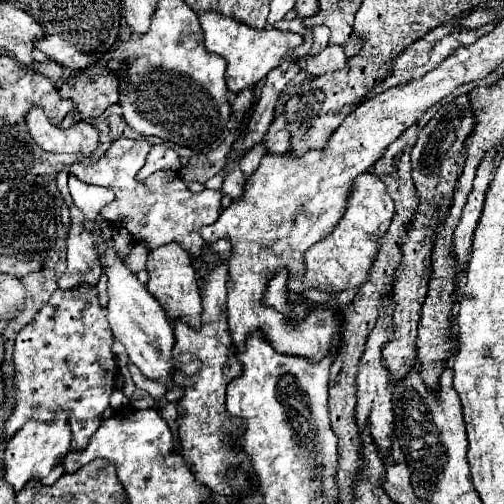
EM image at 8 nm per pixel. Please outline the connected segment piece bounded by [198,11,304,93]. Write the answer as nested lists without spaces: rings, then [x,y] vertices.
[[[200,11],[198,13],[200,27],[204,31],[204,47],[226,59],[226,85],[232,93],[238,93],[246,87],[258,85],[270,69],[274,69],[288,49],[302,45],[302,35],[290,33],[290,31],[278,31],[278,29],[254,29],[246,23],[240,23],[232,17],[226,17],[218,11]]]

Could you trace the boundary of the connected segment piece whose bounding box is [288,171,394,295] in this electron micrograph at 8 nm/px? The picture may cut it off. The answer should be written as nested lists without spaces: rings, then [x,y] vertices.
[[[366,171],[360,177],[356,177],[352,181],[348,205],[340,223],[334,227],[334,231],[328,237],[324,237],[304,253],[306,271],[298,275],[290,275],[288,289],[294,293],[302,293],[304,289],[314,287],[318,291],[336,295],[340,291],[362,285],[368,279],[368,271],[380,247],[378,241],[386,233],[392,215],[394,215],[394,203],[386,193],[384,183],[372,171]]]

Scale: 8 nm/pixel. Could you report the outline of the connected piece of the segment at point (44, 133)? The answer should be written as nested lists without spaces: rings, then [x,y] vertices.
[[[32,107],[26,113],[26,127],[32,139],[44,149],[52,153],[84,153],[92,155],[98,143],[98,131],[86,123],[74,123],[70,129],[62,129],[50,125],[42,107]]]

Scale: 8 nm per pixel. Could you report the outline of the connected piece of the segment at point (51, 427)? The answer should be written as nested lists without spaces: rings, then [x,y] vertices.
[[[58,413],[52,421],[28,421],[6,445],[4,451],[4,479],[14,485],[18,493],[30,479],[38,479],[42,485],[54,485],[56,479],[62,475],[62,459],[70,447],[70,427],[68,415]]]

